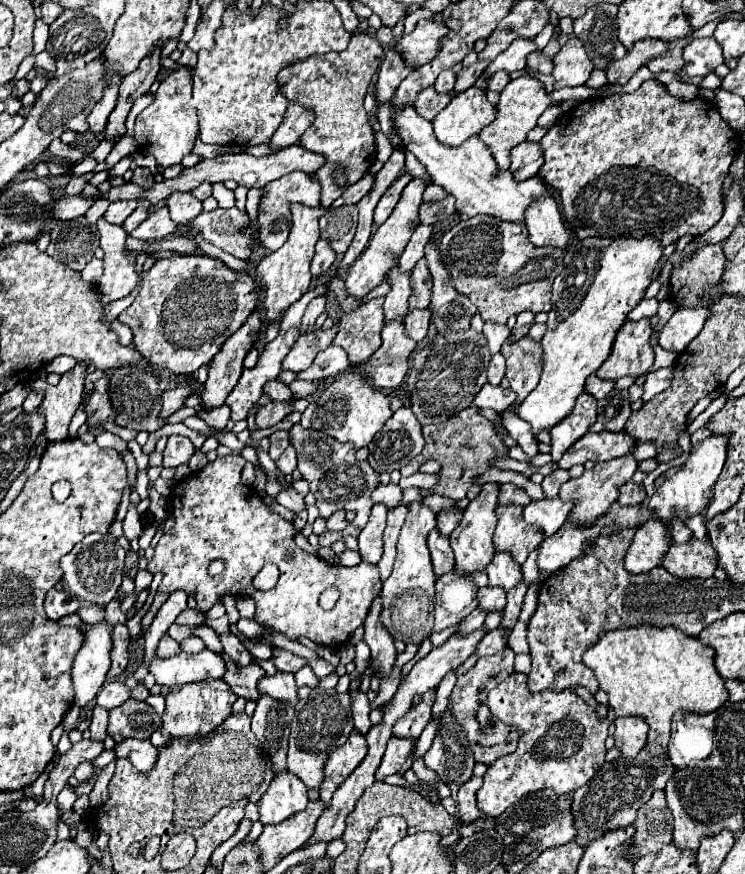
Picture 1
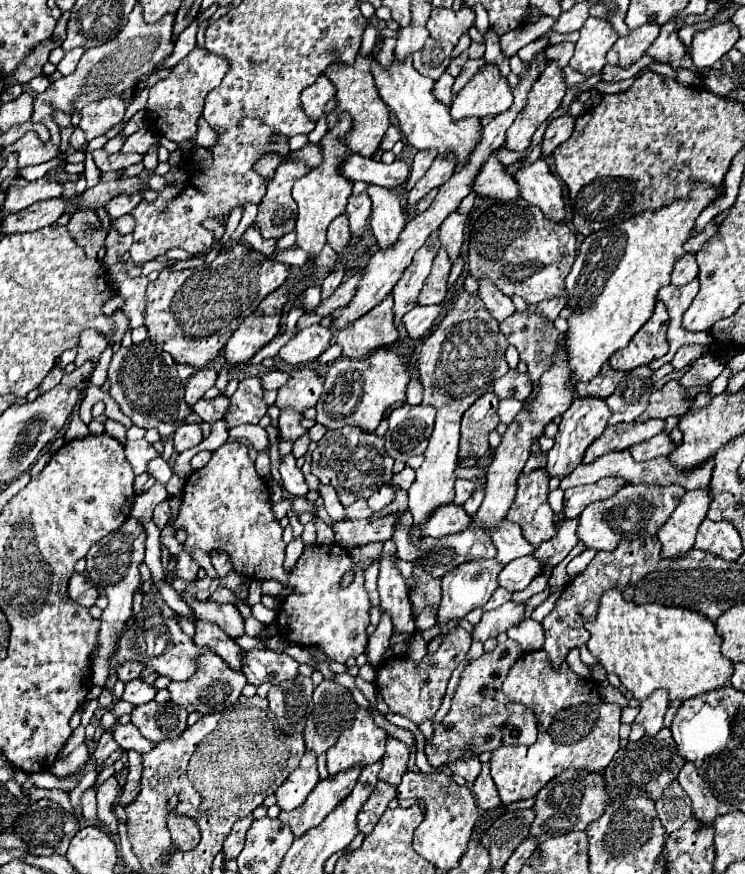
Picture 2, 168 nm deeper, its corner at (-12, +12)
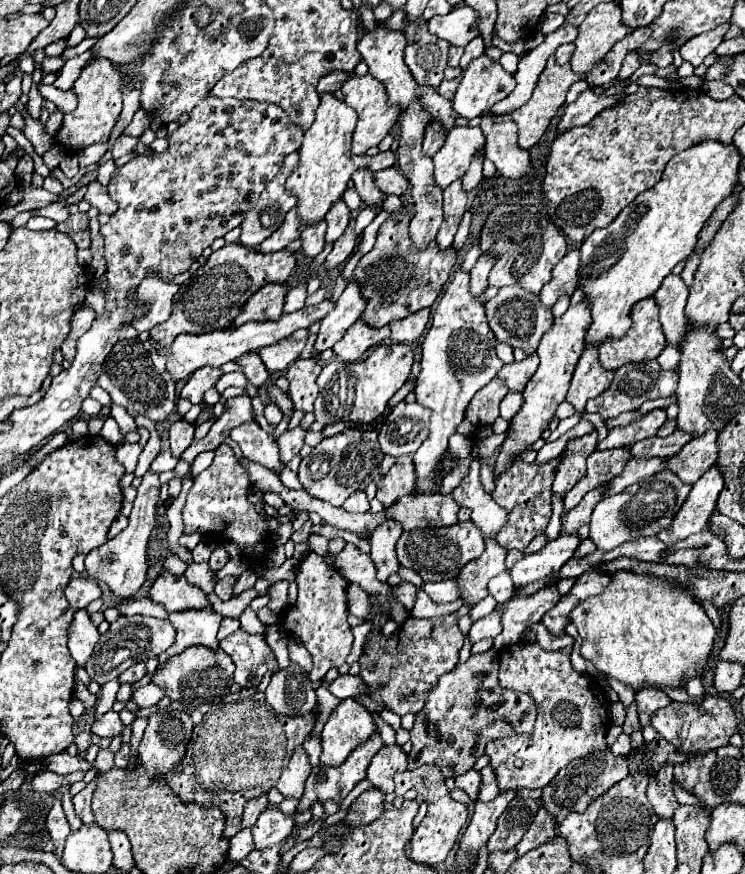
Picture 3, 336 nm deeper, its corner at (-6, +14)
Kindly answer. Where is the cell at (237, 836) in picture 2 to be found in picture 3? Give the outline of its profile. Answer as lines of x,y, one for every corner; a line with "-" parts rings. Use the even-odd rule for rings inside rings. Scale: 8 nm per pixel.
261,795
257,799
251,799
247,805
245,805
245,813
243,813
243,819
241,819
241,827
249,827
257,821
259,813
263,813
267,809
267,795

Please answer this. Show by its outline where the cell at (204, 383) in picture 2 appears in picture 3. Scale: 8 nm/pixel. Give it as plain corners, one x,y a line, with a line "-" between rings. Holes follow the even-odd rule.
201,367
199,371
195,371
189,381
185,383
185,387
181,389
181,397
189,399
193,405
203,401
203,393
211,387
215,387
215,383
219,381
219,377
223,375
221,369
211,369
211,367

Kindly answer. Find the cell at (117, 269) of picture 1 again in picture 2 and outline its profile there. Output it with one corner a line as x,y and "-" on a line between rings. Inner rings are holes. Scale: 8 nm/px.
119,261
117,265
113,265
109,269
109,273
117,279
119,283
119,289
117,293
125,299
125,307
123,307
123,313
129,317
129,323
131,327
141,327
143,321
145,321
145,303
147,303
147,297
145,297
145,289
147,289
147,283
149,279
147,277
129,277
125,271
123,271
125,263

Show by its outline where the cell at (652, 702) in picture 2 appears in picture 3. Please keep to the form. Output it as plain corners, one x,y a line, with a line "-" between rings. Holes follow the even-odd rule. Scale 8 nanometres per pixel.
647,687
647,689
637,691
637,701
635,703
637,703
637,713
639,713
639,719
641,719
641,727
647,727
647,725
651,725
651,715
657,709
669,705
671,699
665,691

